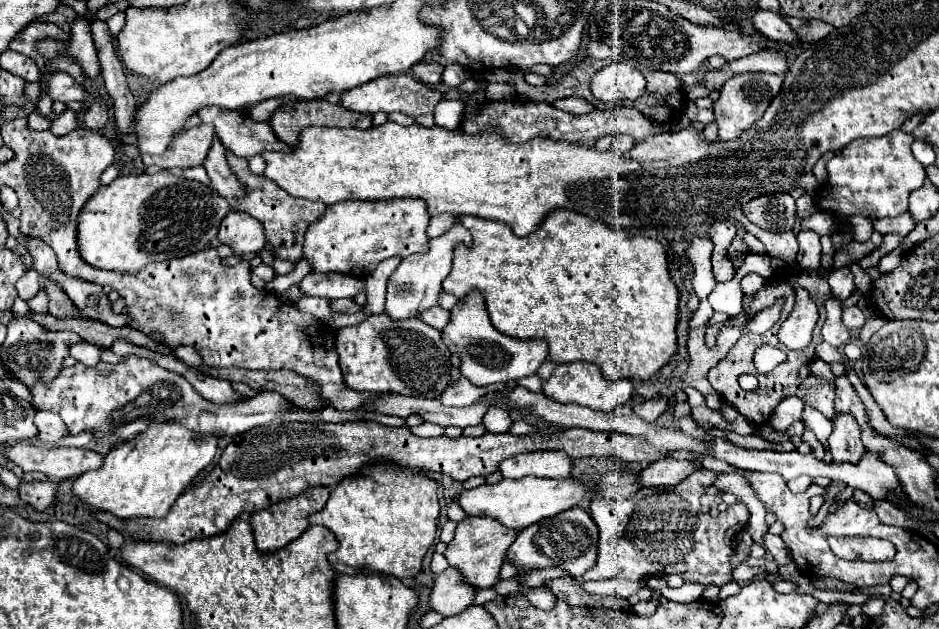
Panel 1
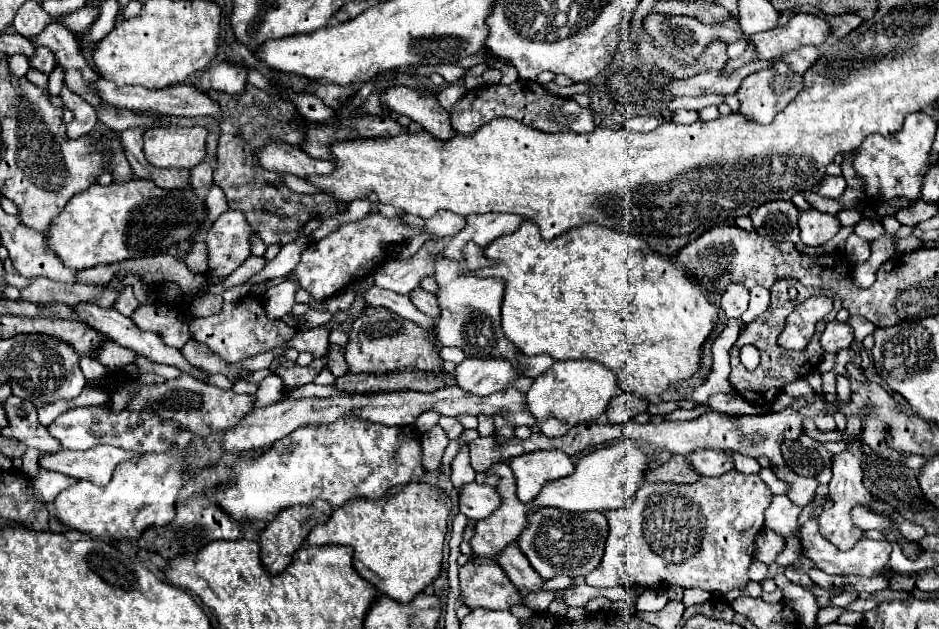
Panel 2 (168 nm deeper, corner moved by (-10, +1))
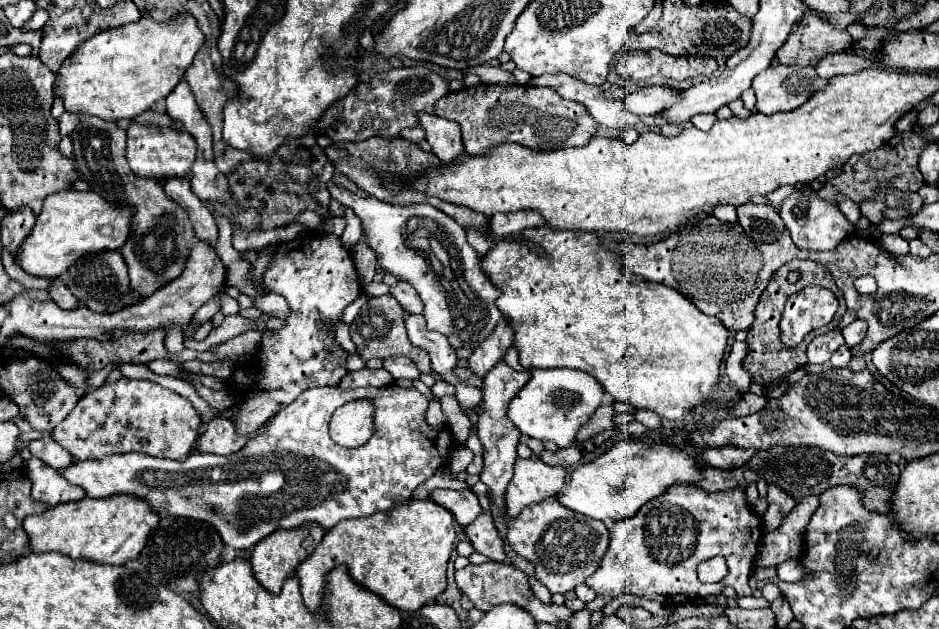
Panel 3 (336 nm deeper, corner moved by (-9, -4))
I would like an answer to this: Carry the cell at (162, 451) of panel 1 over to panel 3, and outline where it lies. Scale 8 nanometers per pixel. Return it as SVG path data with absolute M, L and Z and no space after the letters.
M113 495L105 499L83 497L73 503L59 503L41 515L25 517L23 527L29 535L31 551L59 551L73 559L91 559L97 563L123 565L137 559L149 533L159 525L157 511L133 495Z

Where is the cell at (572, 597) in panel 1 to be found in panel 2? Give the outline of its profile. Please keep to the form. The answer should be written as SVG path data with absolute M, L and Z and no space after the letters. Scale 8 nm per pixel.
M508 544L496 556L496 562L504 568L504 572L510 576L510 580L524 592L536 592L544 584L544 578L538 576L538 572L530 566L528 558L520 552L520 548L516 544Z

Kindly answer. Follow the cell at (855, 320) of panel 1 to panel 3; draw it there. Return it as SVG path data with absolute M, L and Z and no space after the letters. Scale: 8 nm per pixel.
M853 321L851 325L847 325L845 329L843 329L843 337L845 337L845 343L847 343L847 347L855 347L855 345L859 345L861 341L863 341L863 337L865 337L865 333L867 333L867 325L865 325L865 321Z

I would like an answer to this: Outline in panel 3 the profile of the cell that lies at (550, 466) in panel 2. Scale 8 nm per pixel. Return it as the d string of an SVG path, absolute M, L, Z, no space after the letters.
M539 457L517 459L515 475L505 491L505 507L511 517L517 517L523 507L557 495L565 485L565 469L545 465Z

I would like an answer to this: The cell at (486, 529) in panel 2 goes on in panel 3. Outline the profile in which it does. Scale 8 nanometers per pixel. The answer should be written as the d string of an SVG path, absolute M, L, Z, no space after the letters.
M501 361L501 365L493 367L485 379L483 379L483 411L479 413L479 423L477 423L477 435L479 441L483 445L483 473L481 473L481 481L489 487L489 495L493 499L493 505L497 505L503 513L503 521L505 525L509 525L513 519L507 515L505 511L505 487L509 485L511 477L513 477L513 463L517 459L517 443L519 443L519 429L509 421L507 417L507 407L511 403L511 399L515 397L515 393L531 379L529 371L513 371L505 361Z

